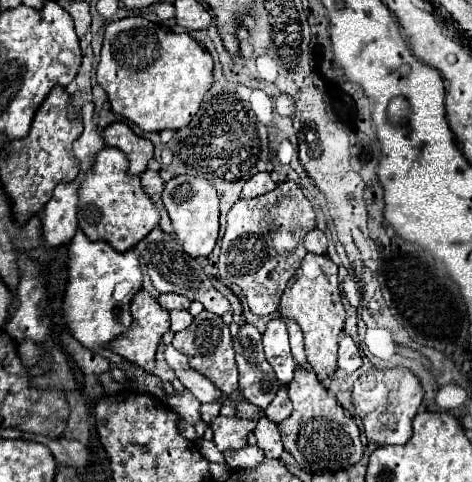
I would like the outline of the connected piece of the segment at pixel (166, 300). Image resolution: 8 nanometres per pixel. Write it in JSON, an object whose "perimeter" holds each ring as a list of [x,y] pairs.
{"perimeter":[[[160,294],[160,306],[164,306],[166,310],[176,310],[176,308],[188,308],[192,304],[192,300],[188,300],[186,296],[180,294]]]}

